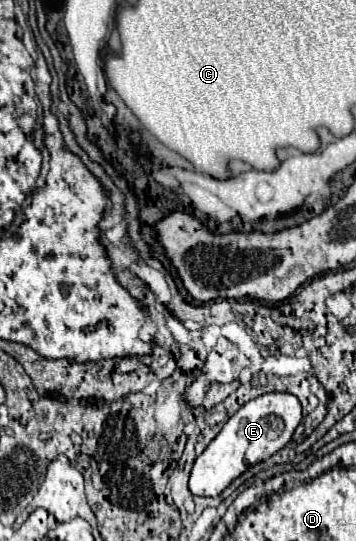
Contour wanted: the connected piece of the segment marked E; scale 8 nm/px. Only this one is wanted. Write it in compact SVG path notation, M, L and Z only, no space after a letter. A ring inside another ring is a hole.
M264 393L248 403L244 403L216 435L216 439L206 447L202 455L196 457L190 473L192 495L218 497L234 479L238 479L248 467L258 465L272 457L276 451L286 447L302 421L302 405L292 393Z

